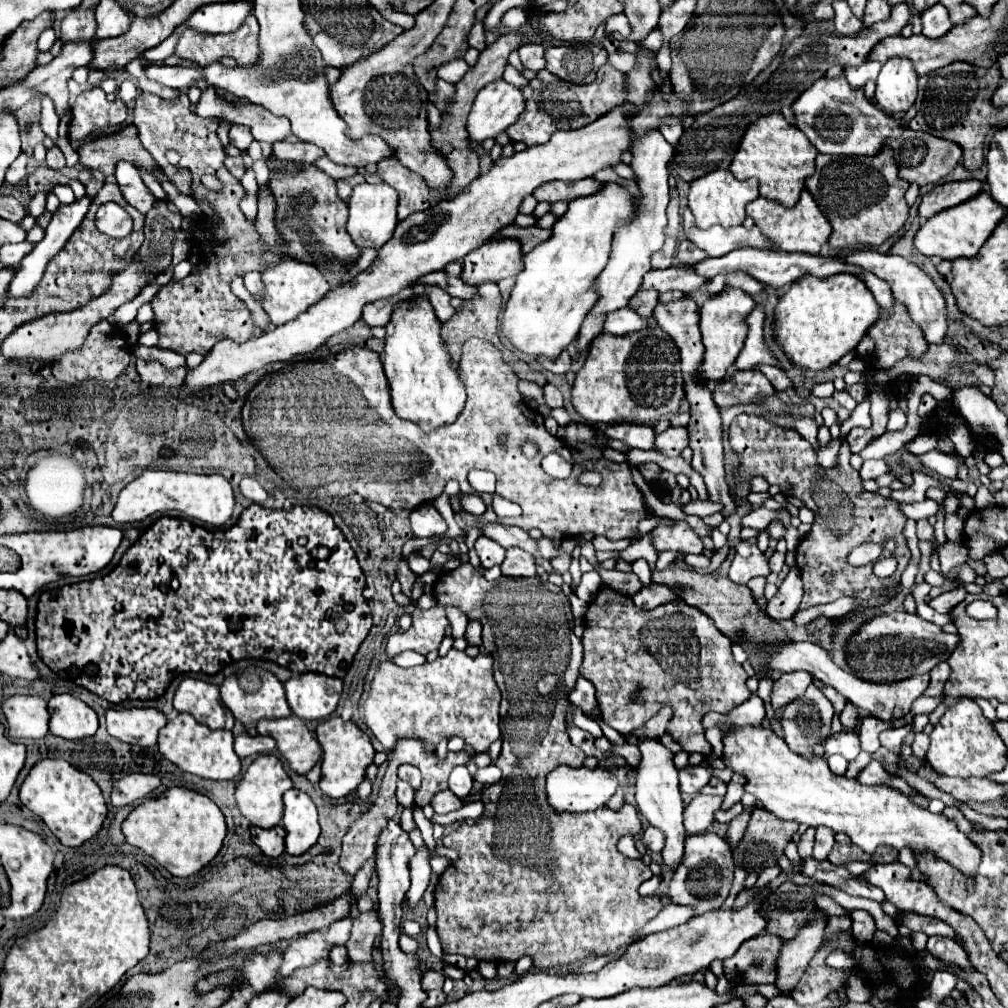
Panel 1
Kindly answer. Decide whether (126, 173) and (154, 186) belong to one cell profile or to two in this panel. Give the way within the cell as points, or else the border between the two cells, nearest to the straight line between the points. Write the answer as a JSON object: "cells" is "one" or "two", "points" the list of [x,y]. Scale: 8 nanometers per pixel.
{"cells":"two","points":[[140,169],[141,176],[143,177],[143,180],[145,181],[147,188],[149,188],[149,190],[151,190],[151,192],[158,199],[161,200]]}

